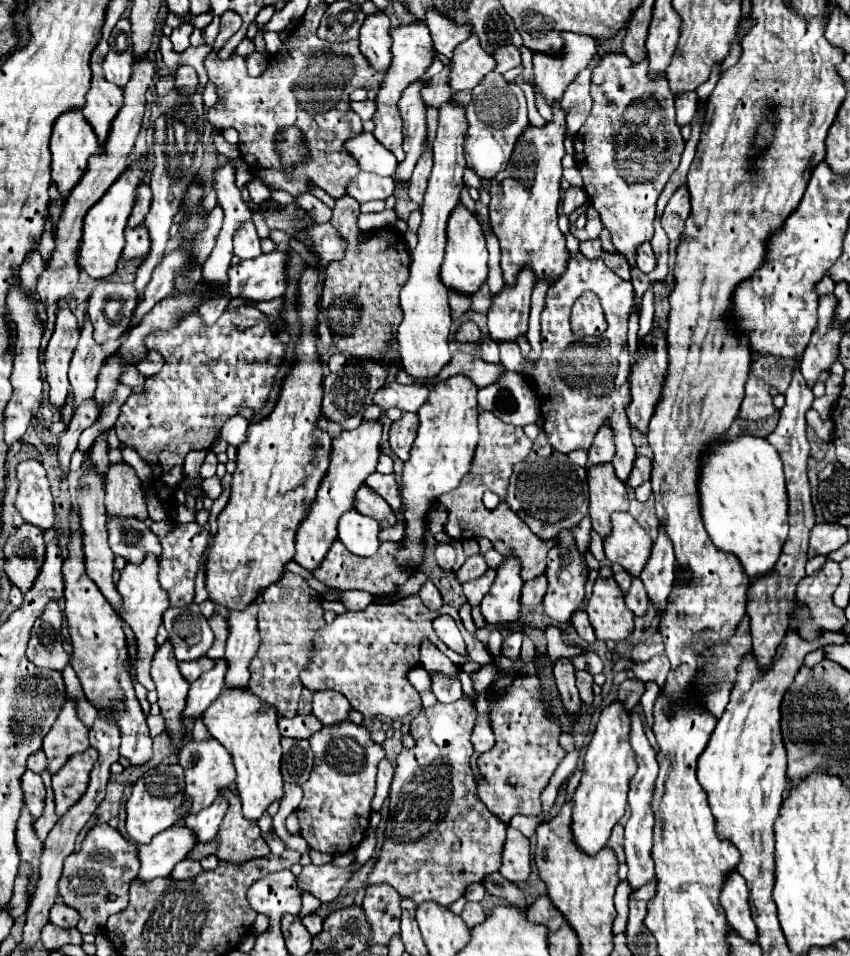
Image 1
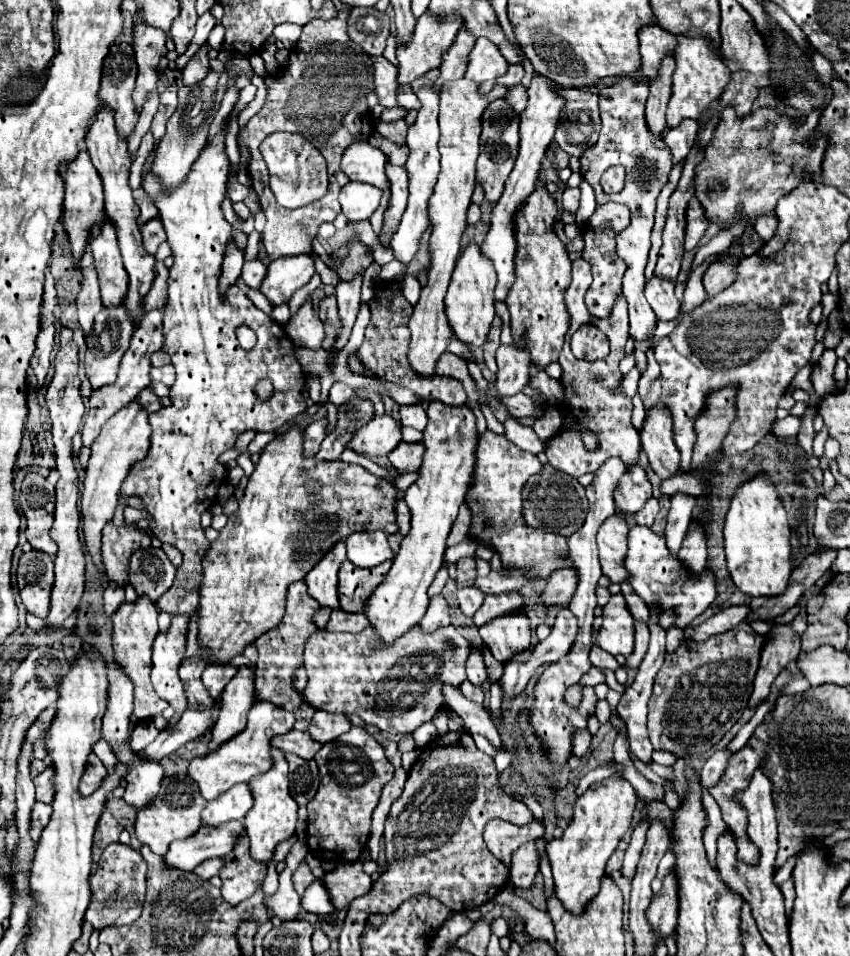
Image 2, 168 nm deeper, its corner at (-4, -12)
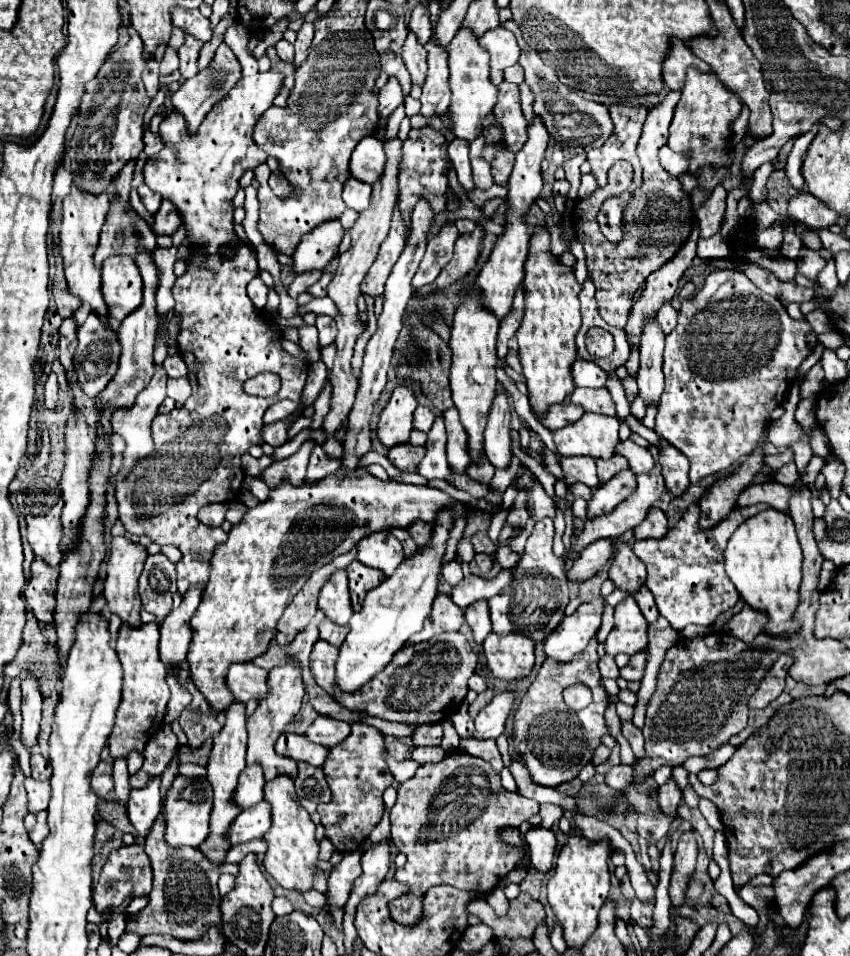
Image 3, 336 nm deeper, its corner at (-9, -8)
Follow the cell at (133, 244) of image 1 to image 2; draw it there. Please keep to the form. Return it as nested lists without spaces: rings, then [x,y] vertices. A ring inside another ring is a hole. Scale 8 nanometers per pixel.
[[[155,217],[155,219],[147,221],[147,223],[141,227],[141,231],[143,231],[143,245],[145,245],[145,249],[147,249],[151,255],[155,255],[155,253],[157,253],[157,247],[165,241],[165,229],[163,229],[161,219]]]

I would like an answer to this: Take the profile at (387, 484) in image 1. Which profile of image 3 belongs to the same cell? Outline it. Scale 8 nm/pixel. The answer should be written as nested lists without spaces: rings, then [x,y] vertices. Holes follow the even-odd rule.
[[[414,521],[410,527],[408,527],[408,533],[410,533],[410,537],[416,541],[416,545],[424,545],[424,543],[428,543],[428,535],[430,535],[430,531],[432,531],[432,527],[430,525],[426,525],[424,521]]]

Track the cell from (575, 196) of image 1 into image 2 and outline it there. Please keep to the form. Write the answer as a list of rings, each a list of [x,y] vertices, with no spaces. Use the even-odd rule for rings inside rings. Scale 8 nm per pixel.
[[[575,187],[575,189],[565,189],[561,203],[563,203],[563,209],[575,213],[575,211],[579,209],[579,187]]]

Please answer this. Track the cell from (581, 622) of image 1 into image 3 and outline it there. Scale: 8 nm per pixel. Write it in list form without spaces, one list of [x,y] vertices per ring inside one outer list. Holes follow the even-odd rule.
[[[604,655],[602,659],[600,659],[600,673],[602,673],[602,677],[618,677],[620,675],[620,669],[618,669],[618,665],[616,665],[616,661],[614,661],[614,657],[610,657],[610,655]]]

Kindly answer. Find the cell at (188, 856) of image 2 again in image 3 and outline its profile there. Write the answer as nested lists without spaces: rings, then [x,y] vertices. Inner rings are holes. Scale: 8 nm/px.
[[[258,803],[256,807],[250,807],[246,811],[240,811],[240,815],[230,823],[226,841],[230,845],[248,843],[252,839],[260,839],[264,831],[270,827],[270,815],[268,815],[268,803]]]

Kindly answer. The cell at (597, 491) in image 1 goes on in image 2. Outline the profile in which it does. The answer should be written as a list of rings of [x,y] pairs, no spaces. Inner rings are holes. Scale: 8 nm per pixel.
[[[615,513],[599,527],[597,545],[603,575],[609,577],[611,583],[627,581],[627,569],[623,567],[623,559],[627,555],[627,521],[623,513]]]

